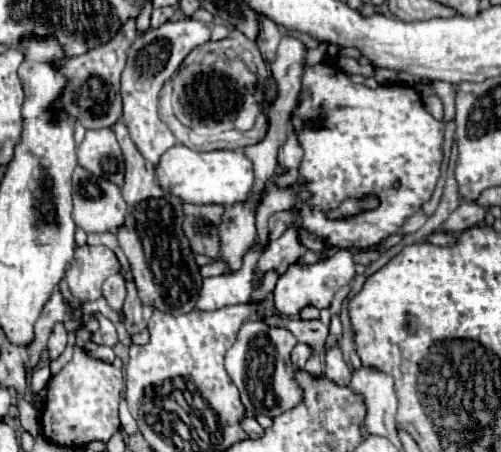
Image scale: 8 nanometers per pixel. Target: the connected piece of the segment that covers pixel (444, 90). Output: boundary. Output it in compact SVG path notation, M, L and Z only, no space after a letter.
M433 81L429 85L429 93L437 95L445 105L443 123L449 123L451 119L455 119L455 89L453 89L453 85L445 83L445 81Z

